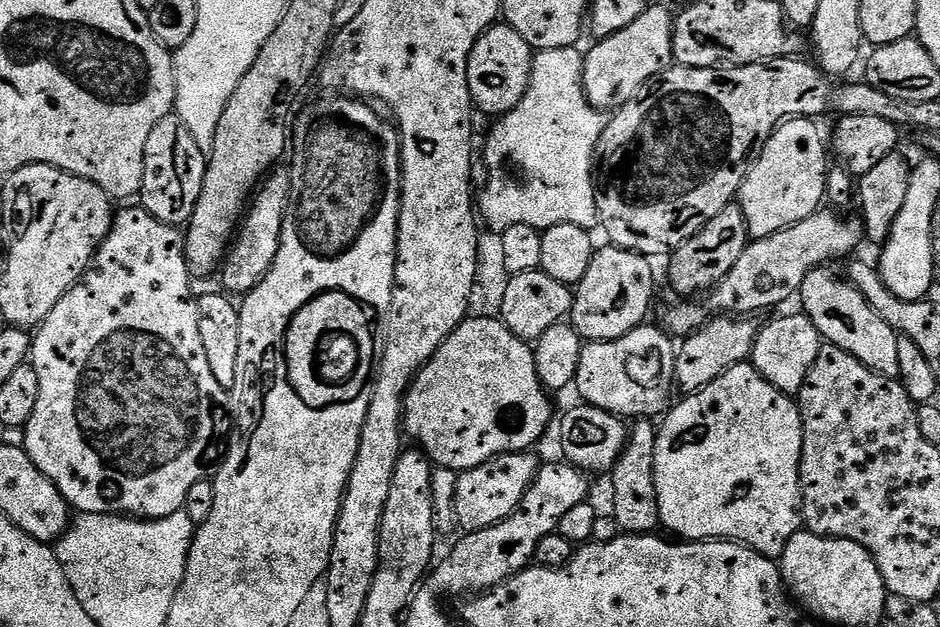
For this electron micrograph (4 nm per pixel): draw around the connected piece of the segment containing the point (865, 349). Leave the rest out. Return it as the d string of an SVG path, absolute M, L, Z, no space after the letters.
M821 266L806 274L798 293L798 301L804 307L801 308L803 315L814 322L827 343L846 350L846 354L858 358L862 366L874 370L880 376L899 377L898 333L874 311L870 302L866 302L863 294L847 278L830 269Z

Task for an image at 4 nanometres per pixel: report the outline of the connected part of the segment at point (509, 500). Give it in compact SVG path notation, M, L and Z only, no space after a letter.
M535 451L507 452L495 456L482 466L459 473L454 490L454 514L457 525L465 533L486 530L499 520L505 520L522 502L526 490L534 482L542 460L535 456Z

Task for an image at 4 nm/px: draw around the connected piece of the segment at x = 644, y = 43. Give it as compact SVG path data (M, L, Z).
M654 3L648 6L644 12L639 12L633 20L627 21L622 30L612 32L609 36L597 39L596 45L589 52L583 53L584 58L584 93L590 104L601 110L615 110L620 108L650 78L654 78L659 72L665 72L673 67L672 58L672 22L674 12L662 5Z

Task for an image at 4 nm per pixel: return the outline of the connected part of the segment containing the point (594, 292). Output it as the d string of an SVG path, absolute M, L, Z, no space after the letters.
M597 247L593 251L590 270L586 270L574 288L570 322L585 342L617 340L630 330L639 328L649 319L652 295L656 292L653 261L649 257L625 248L607 247Z

